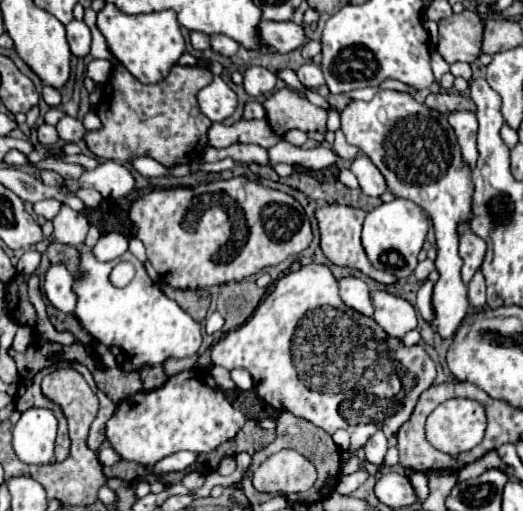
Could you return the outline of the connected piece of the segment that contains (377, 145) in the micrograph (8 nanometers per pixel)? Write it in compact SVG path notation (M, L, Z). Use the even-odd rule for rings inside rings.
M381 90L369 102L349 102L341 112L341 130L347 136L349 144L357 146L375 162L375 166L387 178L389 190L397 198L413 200L433 220L437 238L435 266L439 270L439 280L433 288L433 324L443 338L451 338L469 308L467 286L463 284L459 274L463 262L457 254L457 226L459 222L467 222L471 218L473 184L471 170L463 166L459 144L455 142L455 134L447 124L447 116L415 102L411 94Z

